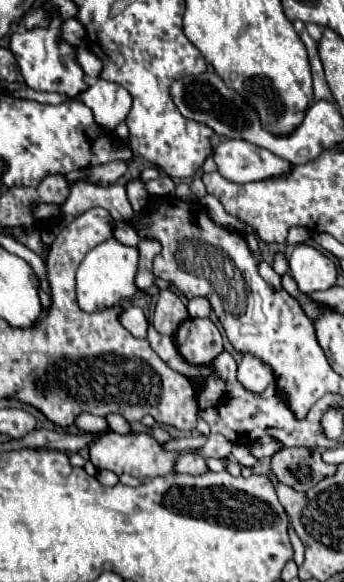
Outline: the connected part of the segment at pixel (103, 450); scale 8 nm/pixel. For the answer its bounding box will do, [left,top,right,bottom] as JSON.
[89,431,179,479]

